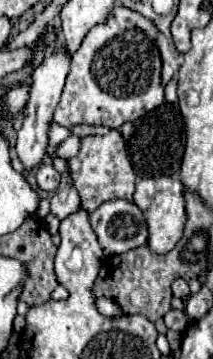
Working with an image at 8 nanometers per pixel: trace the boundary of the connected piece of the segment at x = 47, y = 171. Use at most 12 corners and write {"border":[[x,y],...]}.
{"border":[[52,165],[38,167],[36,181],[52,193],[60,185],[60,173]]}

